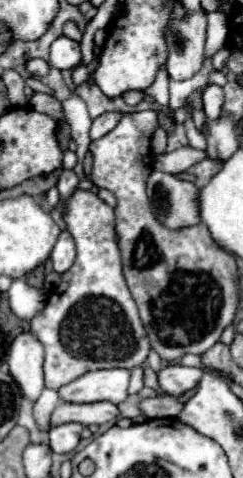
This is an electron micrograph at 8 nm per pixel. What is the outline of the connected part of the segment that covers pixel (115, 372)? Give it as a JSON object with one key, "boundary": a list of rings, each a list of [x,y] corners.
{"boundary":[[[101,369],[89,371],[69,385],[59,389],[61,401],[67,403],[97,403],[111,401],[115,405],[127,399],[129,387],[129,369]]]}

